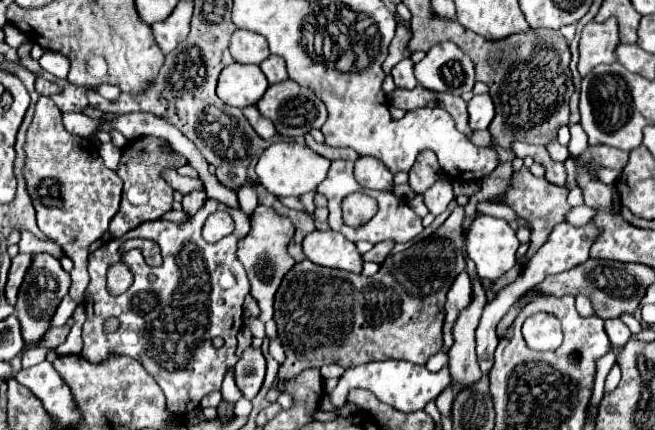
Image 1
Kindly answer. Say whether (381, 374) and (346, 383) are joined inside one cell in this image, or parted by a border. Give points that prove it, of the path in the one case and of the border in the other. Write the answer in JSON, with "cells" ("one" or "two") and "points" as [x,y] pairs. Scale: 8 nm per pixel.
{"cells":"one","points":[[378,382]]}

